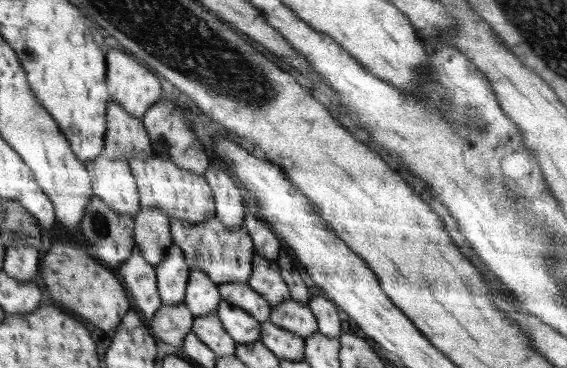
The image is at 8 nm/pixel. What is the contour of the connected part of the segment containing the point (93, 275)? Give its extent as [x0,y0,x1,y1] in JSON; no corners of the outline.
[40,236,130,332]

